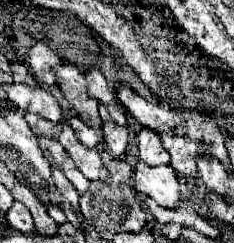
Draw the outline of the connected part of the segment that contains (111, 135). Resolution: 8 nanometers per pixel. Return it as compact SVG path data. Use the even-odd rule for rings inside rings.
M105 105L99 107L99 113L101 113L101 119L103 119L101 129L103 129L103 133L105 133L105 143L107 143L107 147L109 147L109 153L111 153L113 157L121 157L121 155L125 153L125 147L127 147L129 131L127 131L127 127L121 127L121 125L117 125L117 123L111 119L111 115L109 115L109 111L107 111Z

